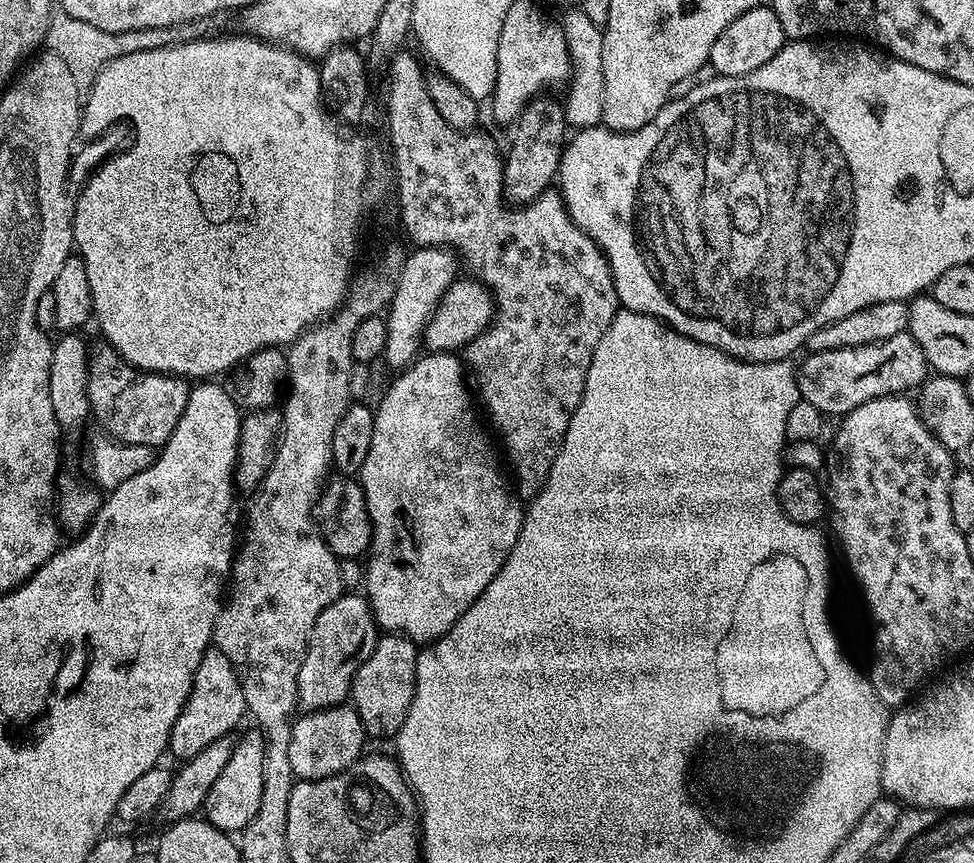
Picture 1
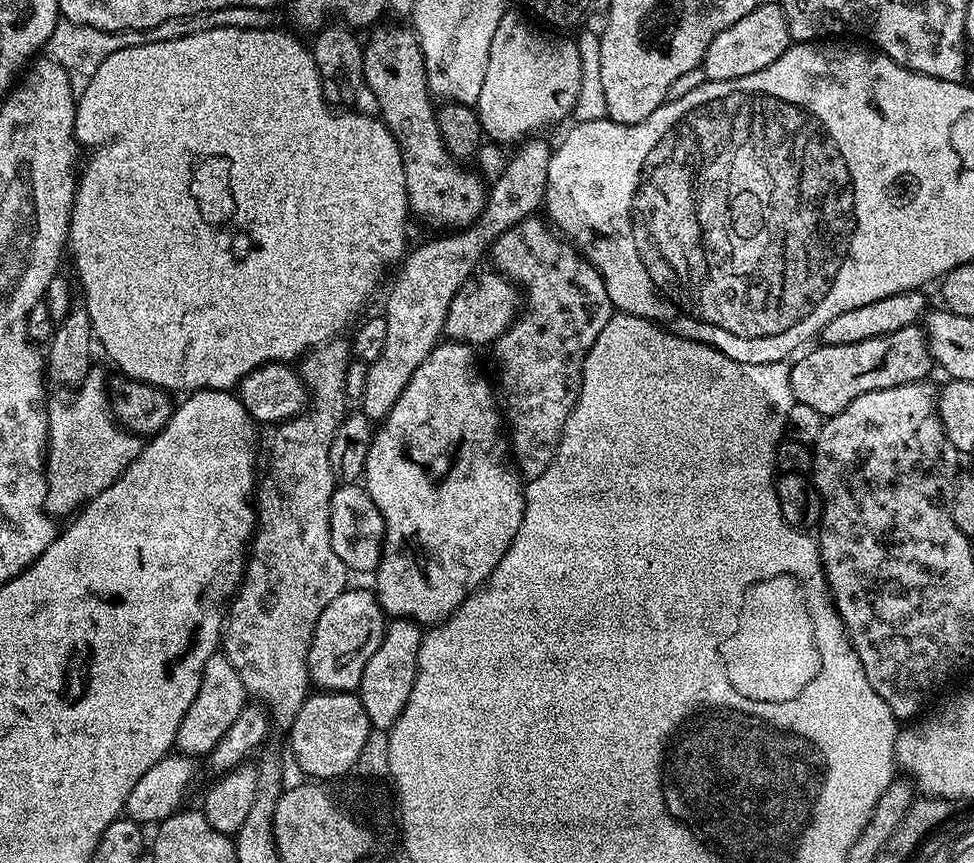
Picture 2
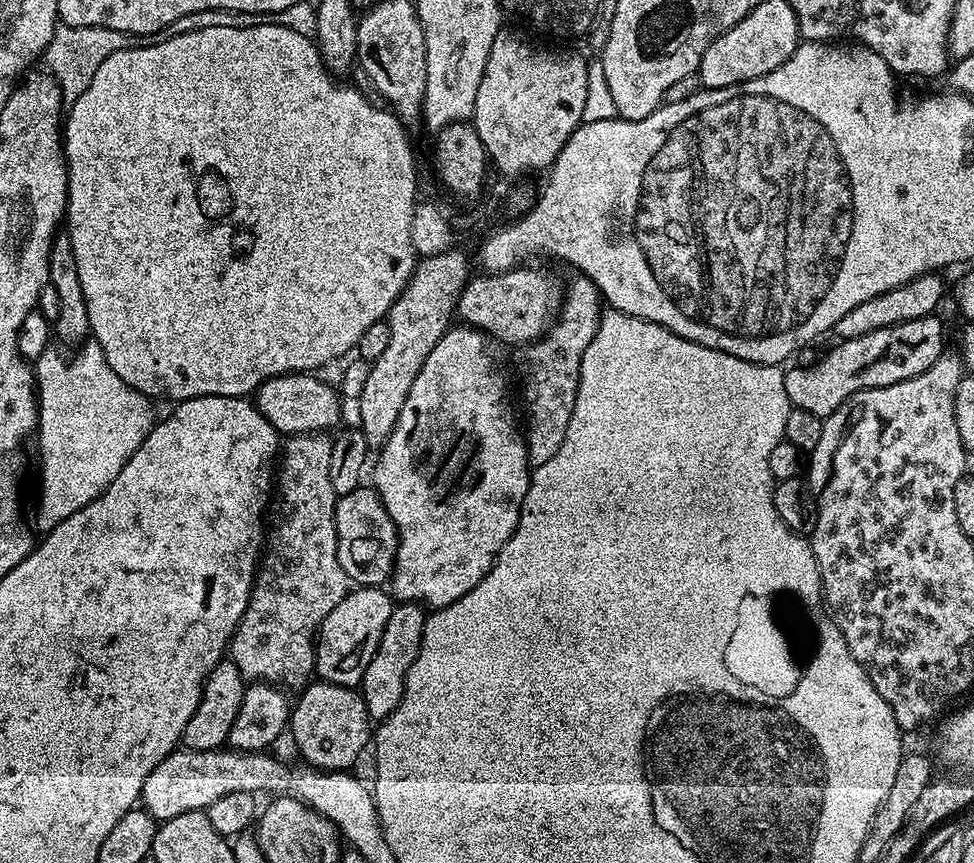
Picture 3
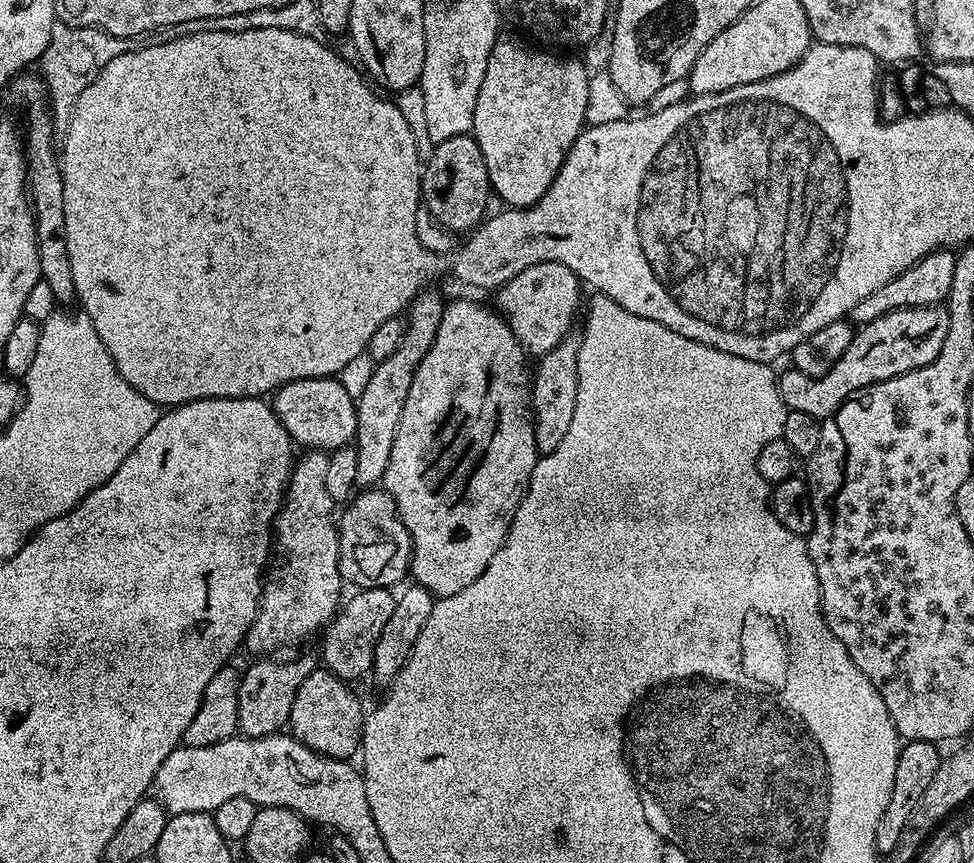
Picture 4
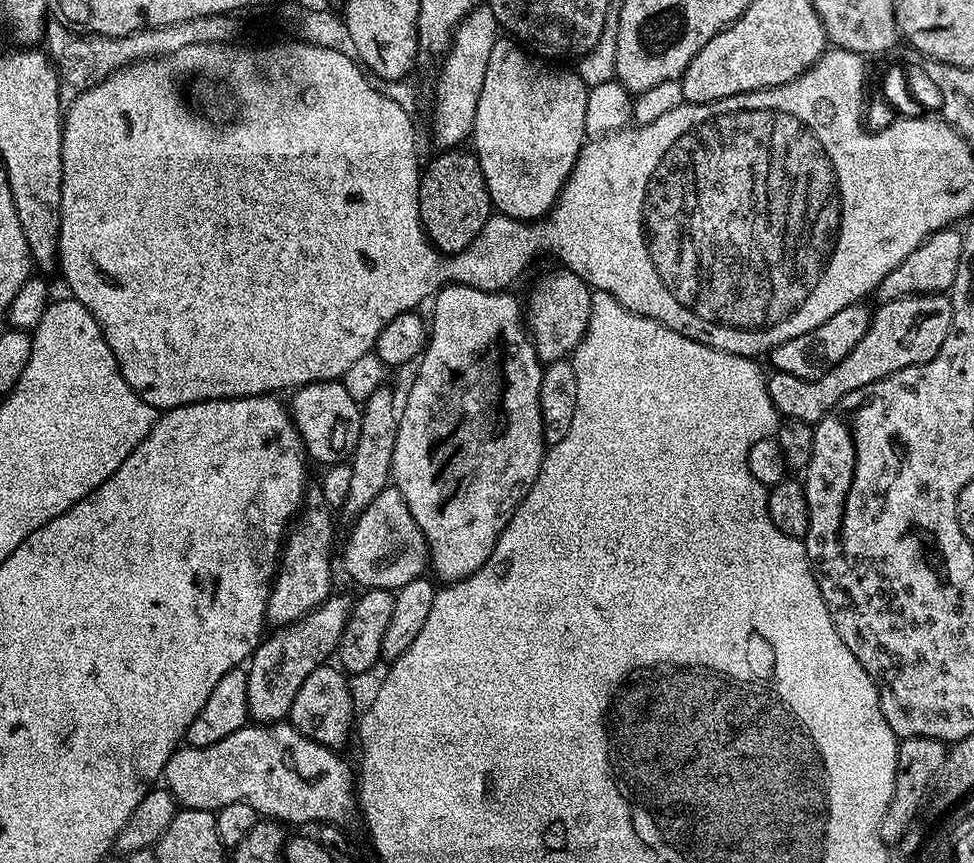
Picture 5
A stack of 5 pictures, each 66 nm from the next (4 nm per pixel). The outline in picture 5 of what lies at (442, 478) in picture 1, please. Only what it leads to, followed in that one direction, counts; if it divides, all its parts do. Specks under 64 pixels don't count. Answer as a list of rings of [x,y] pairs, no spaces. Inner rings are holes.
[[[445,284],[436,293],[434,303],[436,309],[432,312],[432,320],[430,316],[428,346],[415,365],[416,377],[408,388],[408,397],[405,400],[403,397],[402,407],[398,412],[400,425],[398,438],[394,442],[391,483],[402,494],[410,514],[414,514],[414,522],[418,522],[418,528],[426,538],[431,571],[436,571],[441,576],[441,581],[451,582],[473,576],[488,561],[502,530],[506,530],[510,518],[516,513],[516,507],[526,498],[526,494],[538,478],[546,451],[540,409],[540,391],[545,365],[538,358],[531,335],[512,336],[512,332],[508,332],[508,328],[512,328],[512,324],[508,324],[508,312],[504,312],[504,316],[500,316],[500,312],[492,312],[492,292],[483,292],[465,284]]]

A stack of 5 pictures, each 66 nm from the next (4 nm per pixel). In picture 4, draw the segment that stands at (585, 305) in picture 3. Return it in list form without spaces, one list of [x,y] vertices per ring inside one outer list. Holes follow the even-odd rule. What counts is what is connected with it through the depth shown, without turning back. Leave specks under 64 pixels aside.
[[[570,334],[554,350],[539,357],[534,375],[530,380],[532,399],[530,407],[536,421],[536,451],[540,456],[558,450],[566,430],[570,430],[570,422],[574,419],[574,406],[578,402],[578,350],[581,337]]]

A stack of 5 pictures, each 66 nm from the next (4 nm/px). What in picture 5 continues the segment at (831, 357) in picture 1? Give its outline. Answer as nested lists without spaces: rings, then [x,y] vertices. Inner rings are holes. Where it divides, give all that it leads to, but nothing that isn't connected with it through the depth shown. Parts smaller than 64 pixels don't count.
[[[947,295],[907,296],[880,304],[877,309],[871,313],[862,342],[858,342],[838,366],[822,374],[822,378],[803,380],[778,371],[768,376],[768,393],[781,417],[814,426],[839,400],[846,398],[846,394],[870,386],[903,368],[930,362],[930,358],[942,350],[952,321],[952,301]]]

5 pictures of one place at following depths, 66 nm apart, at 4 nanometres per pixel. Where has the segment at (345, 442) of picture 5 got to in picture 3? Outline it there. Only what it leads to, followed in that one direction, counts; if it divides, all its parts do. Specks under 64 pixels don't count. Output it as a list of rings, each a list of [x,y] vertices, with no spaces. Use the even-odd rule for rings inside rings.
[[[287,372],[285,376],[275,376],[264,381],[256,389],[254,393],[256,408],[264,415],[266,422],[274,426],[277,434],[327,433],[341,423],[339,420],[342,397],[339,391],[333,385],[331,388],[326,381],[315,380],[316,378],[315,375],[303,372]]]

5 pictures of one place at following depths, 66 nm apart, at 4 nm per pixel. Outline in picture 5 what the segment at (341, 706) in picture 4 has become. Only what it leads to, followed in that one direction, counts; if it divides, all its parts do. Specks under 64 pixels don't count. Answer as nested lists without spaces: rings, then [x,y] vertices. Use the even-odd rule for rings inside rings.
[[[331,663],[318,666],[318,670],[314,670],[314,674],[310,674],[306,682],[302,682],[302,687],[294,698],[294,706],[290,706],[288,720],[292,727],[298,729],[306,738],[325,744],[333,750],[339,749],[339,744],[346,743],[348,735],[351,732],[353,735],[354,721],[358,716],[358,708],[356,712],[356,704],[352,701],[352,688],[347,679],[349,677]]]

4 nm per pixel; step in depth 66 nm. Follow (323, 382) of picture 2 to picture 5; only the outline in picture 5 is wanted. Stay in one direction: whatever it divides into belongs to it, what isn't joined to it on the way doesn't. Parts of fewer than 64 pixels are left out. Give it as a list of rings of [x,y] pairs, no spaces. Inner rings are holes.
[[[305,507],[291,521],[286,532],[286,539],[282,545],[282,551],[278,561],[276,575],[272,582],[272,592],[268,595],[267,623],[272,626],[293,624],[301,620],[306,614],[310,614],[315,608],[319,608],[323,600],[333,595],[332,588],[332,516],[333,513],[327,507]]]

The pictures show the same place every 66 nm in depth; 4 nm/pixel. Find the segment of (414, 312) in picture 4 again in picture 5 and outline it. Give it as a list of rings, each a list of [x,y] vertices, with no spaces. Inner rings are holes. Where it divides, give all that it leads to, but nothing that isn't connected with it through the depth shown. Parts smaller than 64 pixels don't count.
[[[382,386],[370,394],[368,400],[363,401],[360,413],[360,433],[358,446],[354,450],[350,461],[350,494],[346,498],[342,512],[348,518],[355,518],[382,494],[382,490],[389,487],[392,479],[392,459],[394,458],[394,442],[398,438],[398,396]]]

